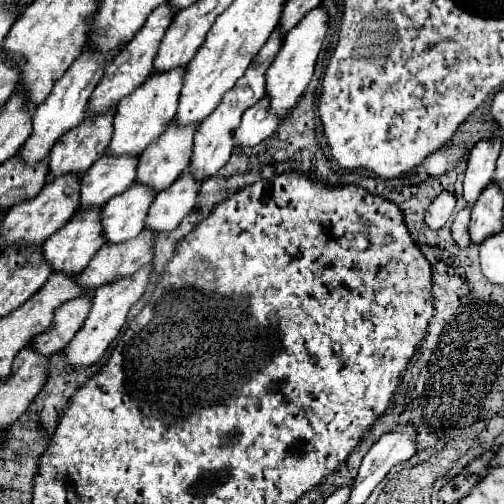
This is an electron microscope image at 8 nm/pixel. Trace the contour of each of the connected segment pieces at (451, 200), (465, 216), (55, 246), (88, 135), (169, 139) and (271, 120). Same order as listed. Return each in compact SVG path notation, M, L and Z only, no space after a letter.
M443 191L441 195L437 195L437 199L431 203L431 207L429 207L427 213L425 213L425 223L427 223L427 227L433 229L433 231L435 231L435 229L441 229L441 227L447 223L447 219L451 217L453 207L455 207L455 197L453 197L453 193Z
M465 207L457 213L453 225L451 225L451 237L453 237L453 243L457 243L457 247L469 247L471 241L469 241L469 233L467 233L467 227L469 227L469 215L471 215L471 209Z
M85 211L79 215L73 215L69 219L69 223L57 231L55 235L51 235L45 243L43 243L43 259L45 263L51 267L53 273L65 273L69 277L77 277L81 275L81 271L87 267L89 259L97 253L97 249L103 245L103 235L101 235L101 223L99 223L99 211Z
M113 109L105 111L103 115L95 115L93 119L83 119L79 127L71 129L61 137L61 141L55 143L55 147L49 153L49 175L51 177L63 177L63 175L75 175L81 177L103 153L109 145L113 133Z
M171 123L169 129L141 153L135 181L153 193L169 189L189 165L195 131L197 127L179 129Z
M263 97L243 113L239 127L233 131L233 141L237 147L253 147L277 131L281 123L275 119L275 115L267 113L267 107L269 99Z

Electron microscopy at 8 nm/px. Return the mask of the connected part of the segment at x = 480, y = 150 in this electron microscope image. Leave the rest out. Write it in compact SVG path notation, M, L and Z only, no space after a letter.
M499 139L479 141L471 149L463 181L463 197L467 205L473 205L481 197L481 191L485 191L485 187L489 187L489 183L493 181L493 171L499 151L501 151Z

